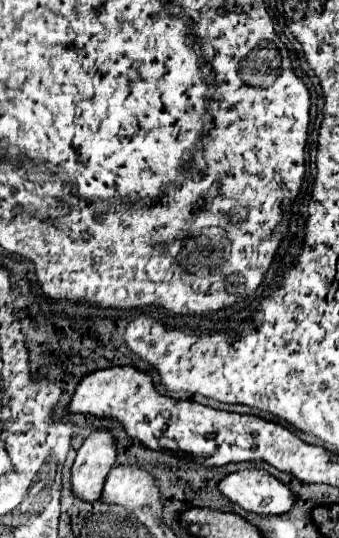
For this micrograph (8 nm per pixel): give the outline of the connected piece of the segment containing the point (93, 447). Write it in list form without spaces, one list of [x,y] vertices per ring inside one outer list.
[[[94,430],[78,450],[72,466],[72,488],[84,502],[102,494],[104,480],[116,462],[116,440],[108,430]]]

